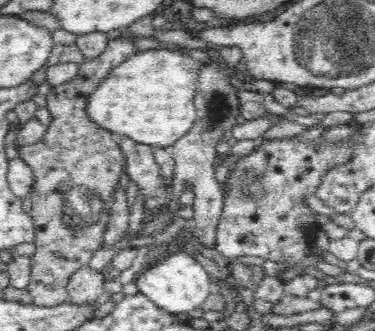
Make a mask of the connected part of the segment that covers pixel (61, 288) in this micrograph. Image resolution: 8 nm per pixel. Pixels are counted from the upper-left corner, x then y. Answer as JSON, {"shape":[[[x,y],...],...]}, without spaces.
{"shape":[[[126,32],[117,39],[111,39],[104,53],[86,59],[73,79],[52,86],[46,96],[46,106],[53,117],[49,132],[37,143],[26,145],[26,147],[20,146],[18,149],[18,155],[31,166],[34,173],[34,185],[30,193],[31,210],[28,214],[34,225],[32,242],[35,244],[35,251],[29,257],[31,273],[27,288],[33,304],[37,307],[56,306],[67,299],[66,285],[70,275],[88,266],[93,253],[102,248],[105,231],[107,231],[106,223],[111,217],[110,208],[115,203],[119,181],[127,172],[127,154],[121,148],[119,138],[114,138],[110,132],[106,132],[87,118],[85,106],[88,95],[91,95],[91,92],[101,83],[107,72],[139,52],[137,47],[139,39],[141,39],[139,35]]]}

